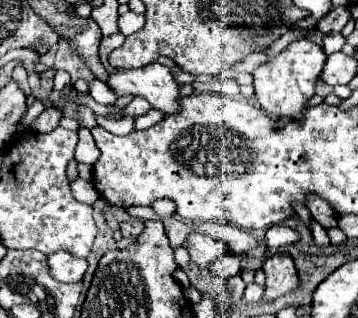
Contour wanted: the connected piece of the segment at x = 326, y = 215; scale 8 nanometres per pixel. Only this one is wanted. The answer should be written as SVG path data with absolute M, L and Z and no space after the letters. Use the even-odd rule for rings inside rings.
M310 197L306 207L310 209L312 217L322 225L322 227L336 227L336 215L328 209L326 201L316 201L316 197Z

